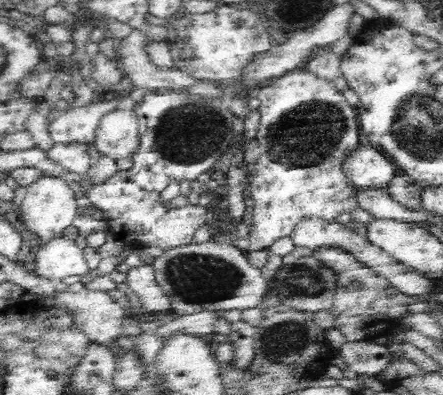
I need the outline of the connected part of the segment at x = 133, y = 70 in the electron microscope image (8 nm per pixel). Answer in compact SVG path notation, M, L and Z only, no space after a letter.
M132 30L132 35L115 43L116 59L121 69L128 76L134 87L146 88L149 91L169 89L180 91L198 84L181 70L168 70L156 66L146 52L146 37L139 30Z

